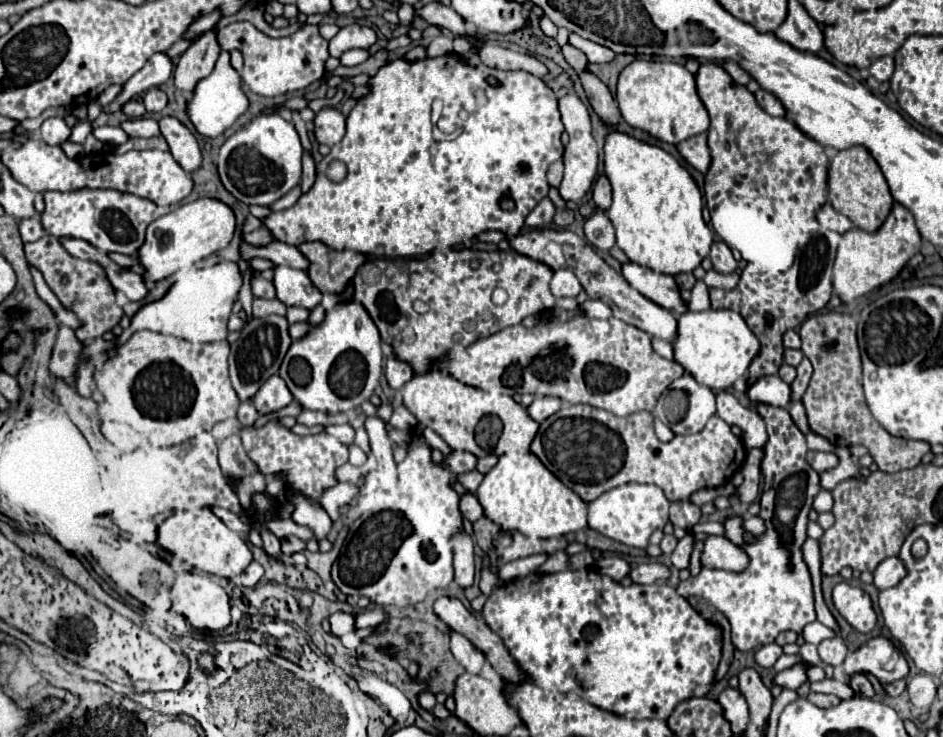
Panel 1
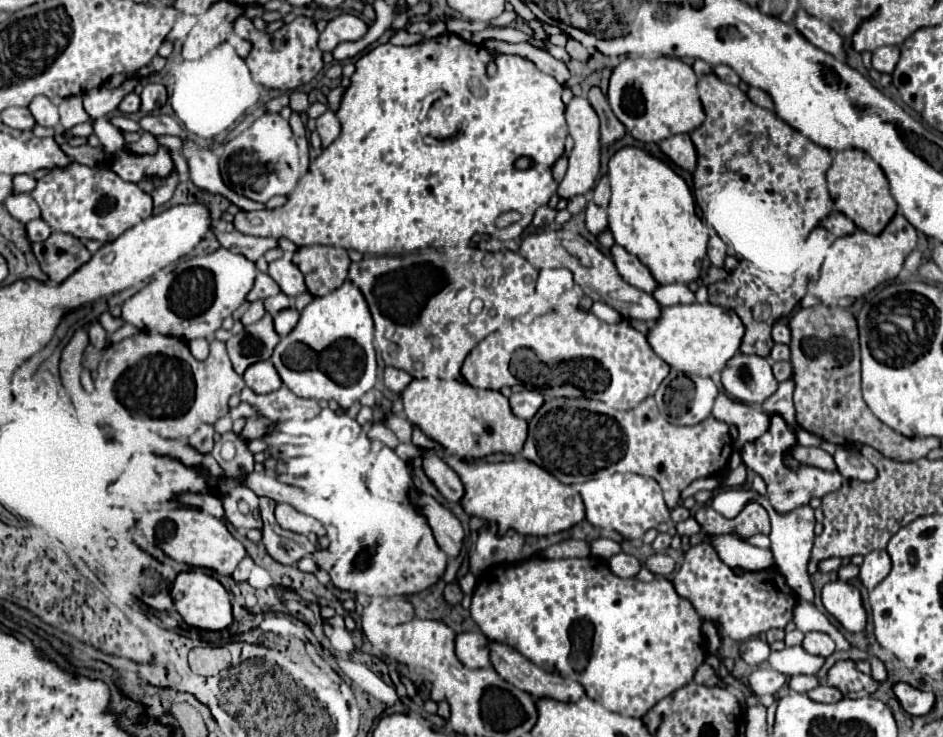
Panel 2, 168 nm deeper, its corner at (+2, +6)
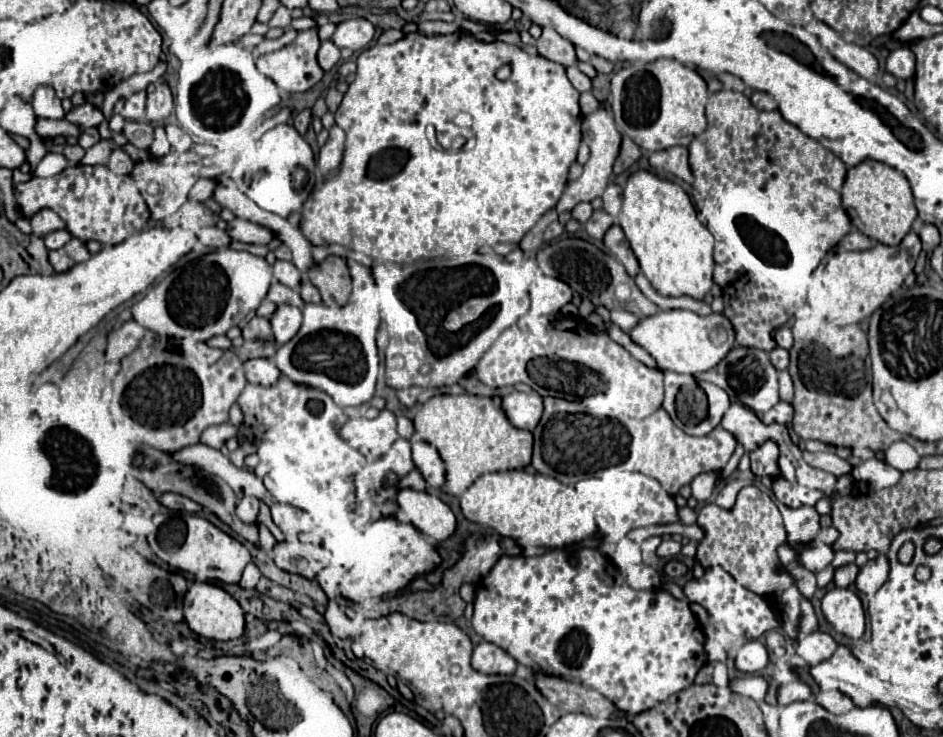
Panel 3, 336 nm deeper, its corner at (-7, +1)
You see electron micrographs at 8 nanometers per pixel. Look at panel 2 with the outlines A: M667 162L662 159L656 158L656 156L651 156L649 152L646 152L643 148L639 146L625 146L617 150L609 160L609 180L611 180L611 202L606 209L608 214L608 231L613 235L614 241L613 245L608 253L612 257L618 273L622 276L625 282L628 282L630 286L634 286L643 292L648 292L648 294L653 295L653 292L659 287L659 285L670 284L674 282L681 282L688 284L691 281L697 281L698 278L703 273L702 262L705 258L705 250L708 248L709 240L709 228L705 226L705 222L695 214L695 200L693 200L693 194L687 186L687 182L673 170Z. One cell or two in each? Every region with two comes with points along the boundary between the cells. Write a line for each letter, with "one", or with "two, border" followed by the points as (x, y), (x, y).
A: two, border (615, 243), (632, 253), (660, 284)

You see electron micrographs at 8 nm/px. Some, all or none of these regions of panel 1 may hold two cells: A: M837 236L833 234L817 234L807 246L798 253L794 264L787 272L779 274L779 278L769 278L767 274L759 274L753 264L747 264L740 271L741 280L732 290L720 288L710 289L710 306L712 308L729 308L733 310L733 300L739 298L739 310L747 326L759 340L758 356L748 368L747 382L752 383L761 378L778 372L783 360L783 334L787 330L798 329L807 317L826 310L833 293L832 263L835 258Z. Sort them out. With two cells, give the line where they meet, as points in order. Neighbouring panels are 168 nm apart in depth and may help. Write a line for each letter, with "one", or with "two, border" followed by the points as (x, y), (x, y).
A: one

